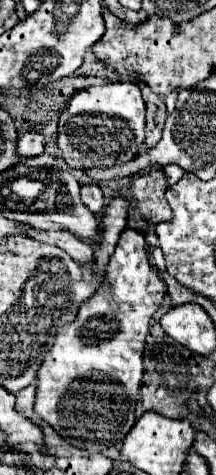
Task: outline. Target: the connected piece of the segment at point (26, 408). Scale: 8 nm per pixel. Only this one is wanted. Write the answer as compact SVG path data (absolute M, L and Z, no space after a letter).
M29 385L29 387L25 387L21 393L17 393L17 409L19 409L25 417L29 417L29 419L35 419L35 411L33 411L35 391L37 391L37 387L35 387L35 385Z

